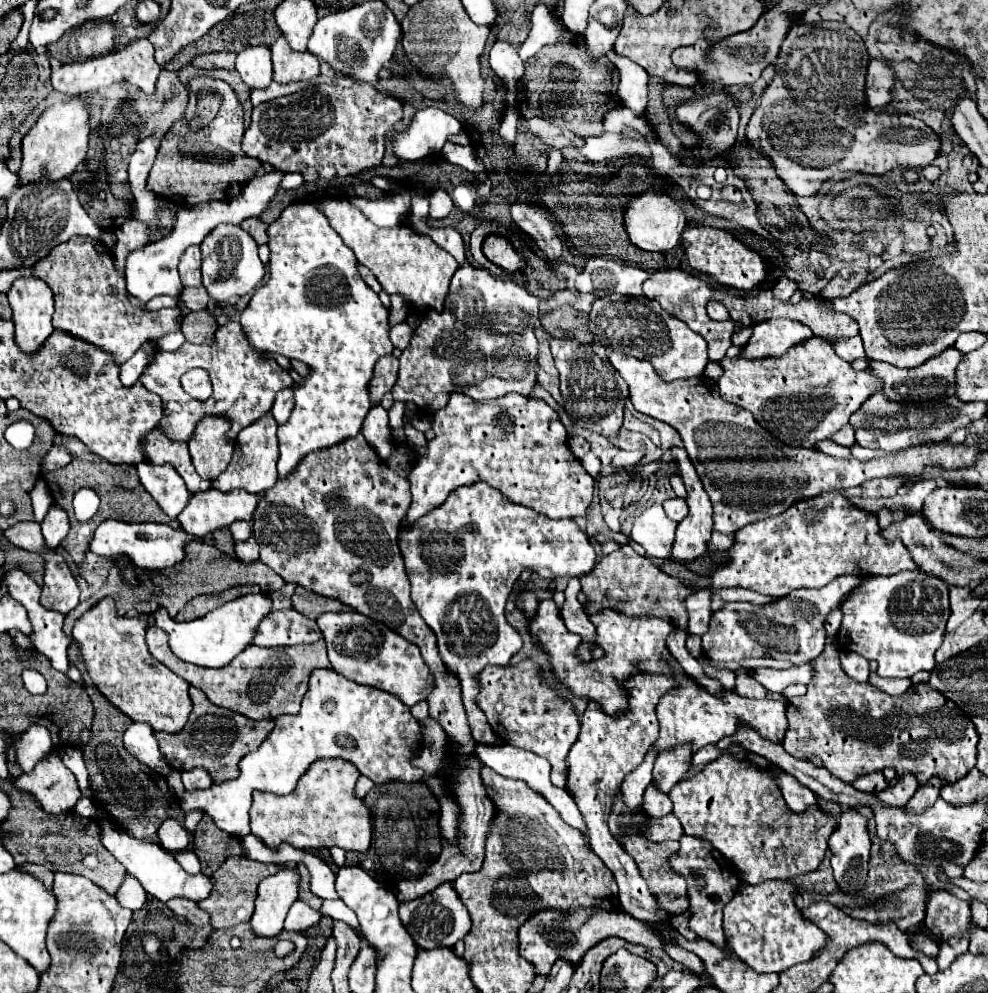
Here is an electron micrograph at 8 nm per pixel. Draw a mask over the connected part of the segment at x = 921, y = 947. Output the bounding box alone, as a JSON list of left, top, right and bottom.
[907,925,941,957]

